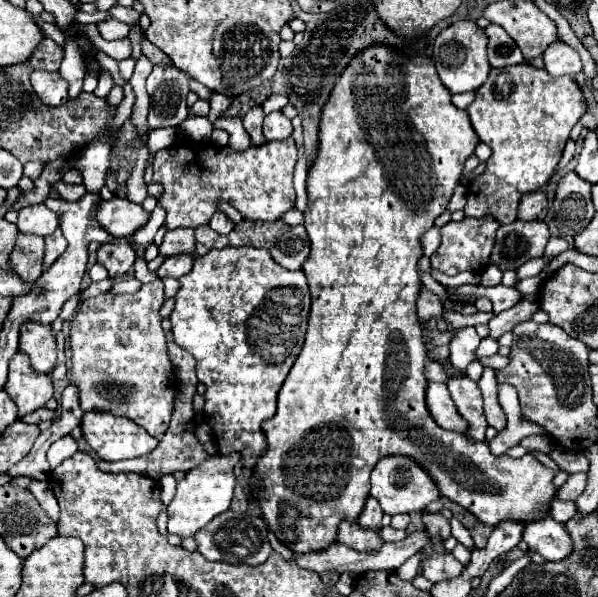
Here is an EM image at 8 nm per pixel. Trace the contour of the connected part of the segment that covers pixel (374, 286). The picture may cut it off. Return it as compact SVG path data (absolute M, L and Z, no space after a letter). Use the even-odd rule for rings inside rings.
M374 45L372 49L366 49L356 59L352 59L350 67L346 67L344 75L340 75L332 95L328 97L328 105L324 105L322 121L320 121L320 151L318 151L316 163L308 171L308 209L304 213L304 217L306 217L304 227L306 227L310 243L312 243L310 257L302 265L302 271L306 273L306 279L310 283L310 293L312 293L312 311L310 311L310 319L308 319L306 343L278 393L276 415L262 423L262 431L264 431L268 447L254 467L254 477L256 477L254 483L260 487L260 491L254 493L254 499L256 499L254 503L260 509L262 519L268 523L272 533L278 537L278 541L282 545L286 545L294 555L322 551L322 547L330 547L332 543L338 541L340 521L358 521L364 507L362 507L362 499L346 499L348 477L352 477L354 483L360 483L364 465L368 465L368 469L372 469L378 463L378 459L388 457L388 455L406 455L406 457L414 459L424 471L428 471L428 475L434 479L438 491L444 497L448 497L450 501L472 511L486 525L496 525L504 519L536 521L548 513L548 505L554 501L556 487L552 485L552 477L556 473L552 473L548 467L544 467L540 461L536 461L530 453L520 459L512 459L508 455L492 455L486 441L466 439L460 433L442 429L432 419L432 415L426 407L428 381L424 377L424 367L428 361L428 355L426 355L428 349L424 345L422 327L420 327L418 315L416 315L416 299L422 289L420 275L416 271L416 263L422 257L420 237L434 225L436 217L442 215L442 211L446 209L446 205L454 193L454 187L458 185L458 181L462 177L466 159L474 155L474 149L480 143L476 131L470 125L468 113L454 107L450 97L452 97L450 91L440 83L440 77L436 75L432 59L428 59L424 55L406 57L404 53L400 53L392 47Z

